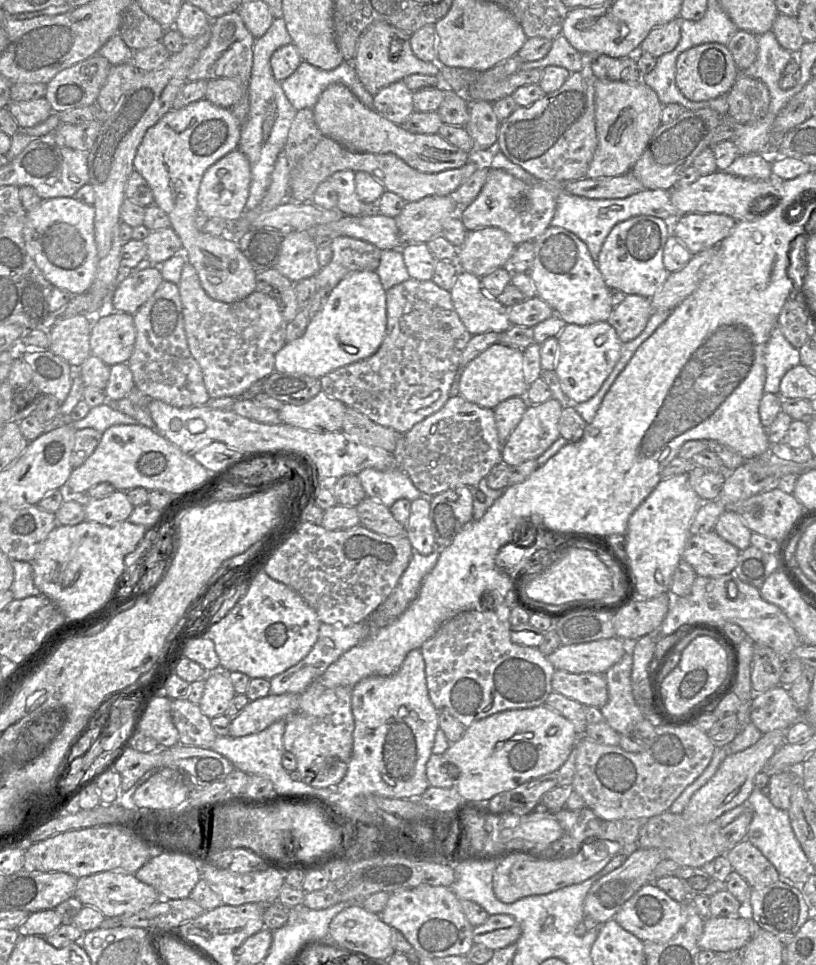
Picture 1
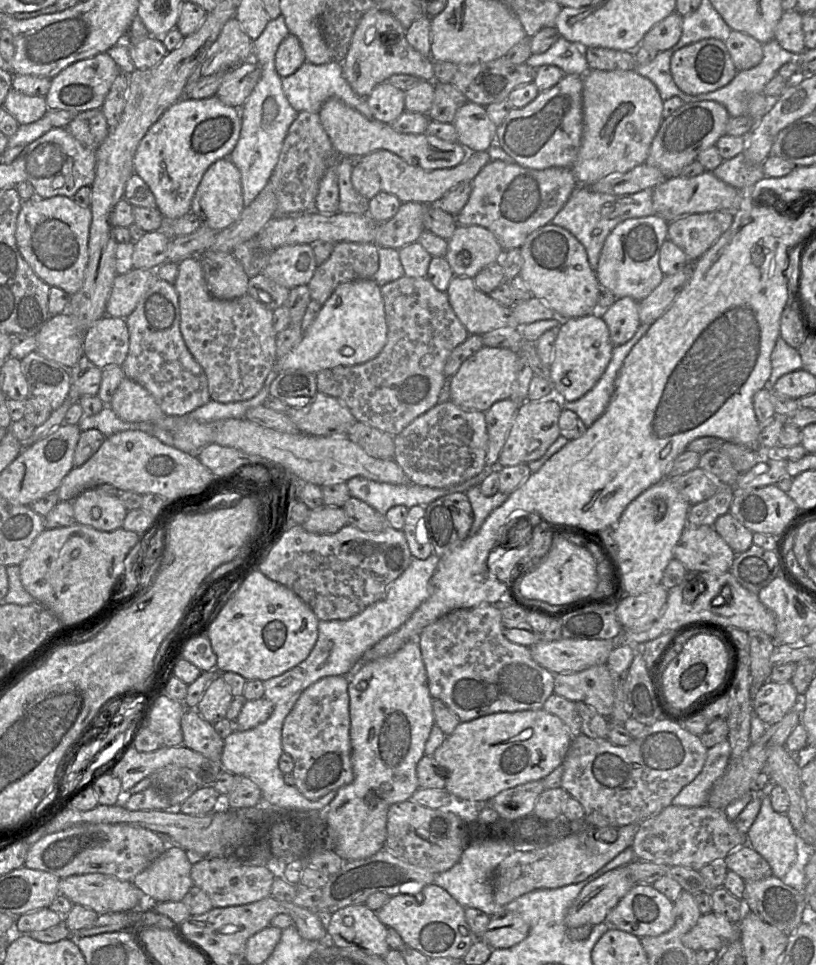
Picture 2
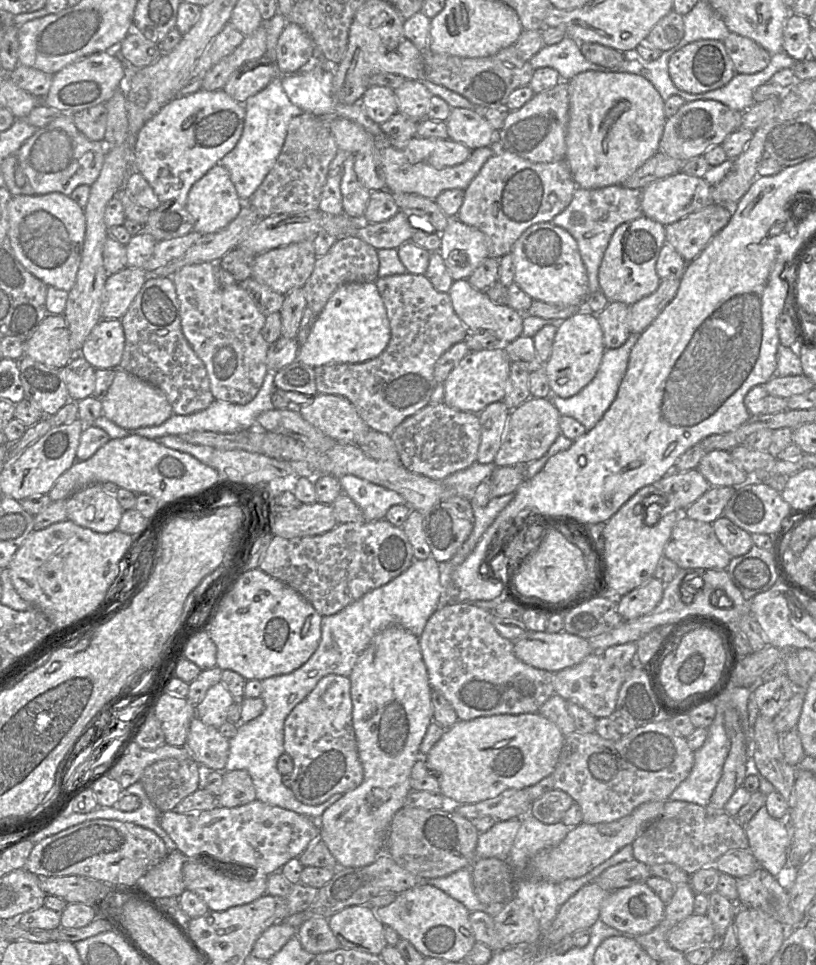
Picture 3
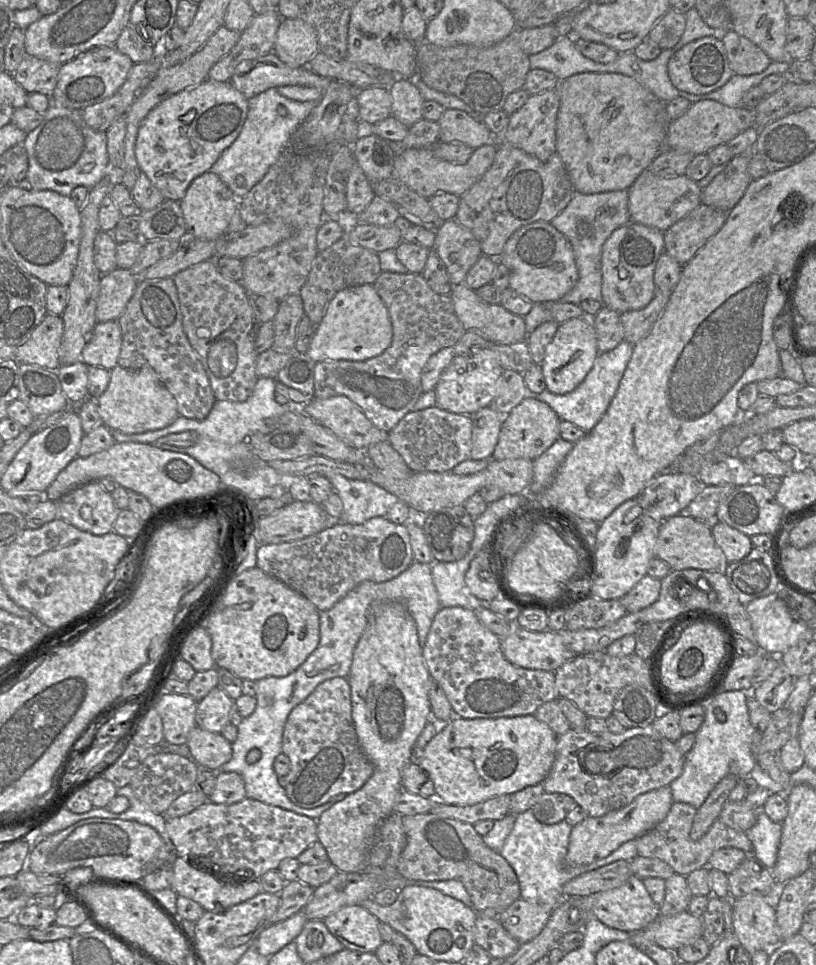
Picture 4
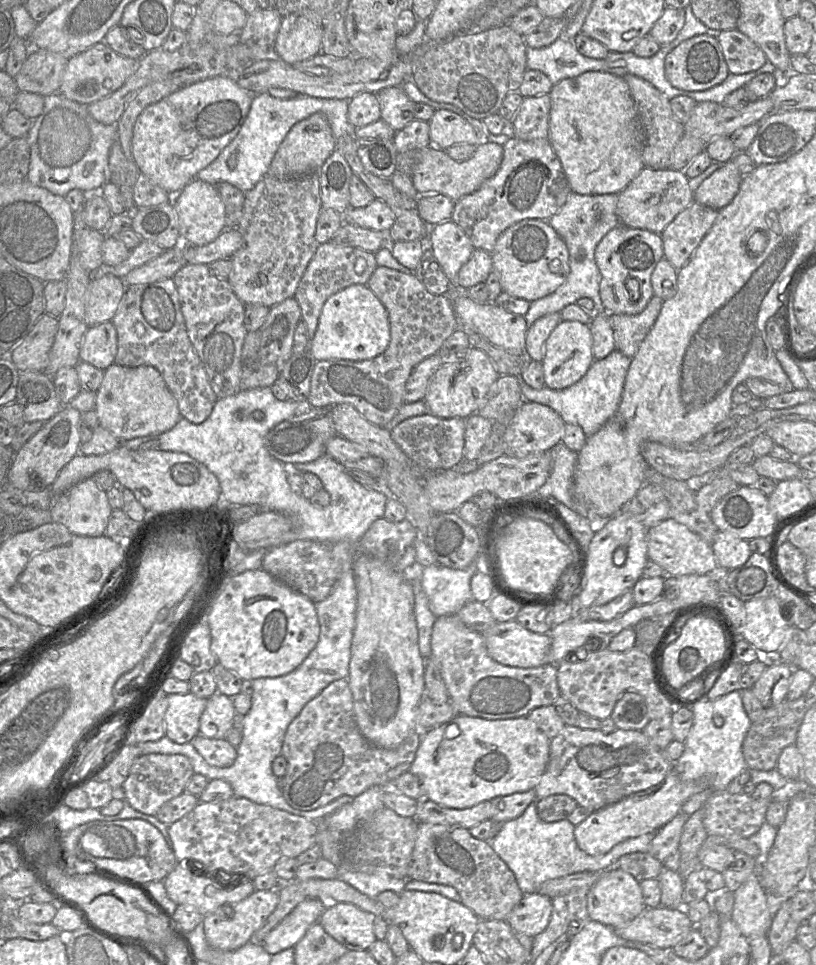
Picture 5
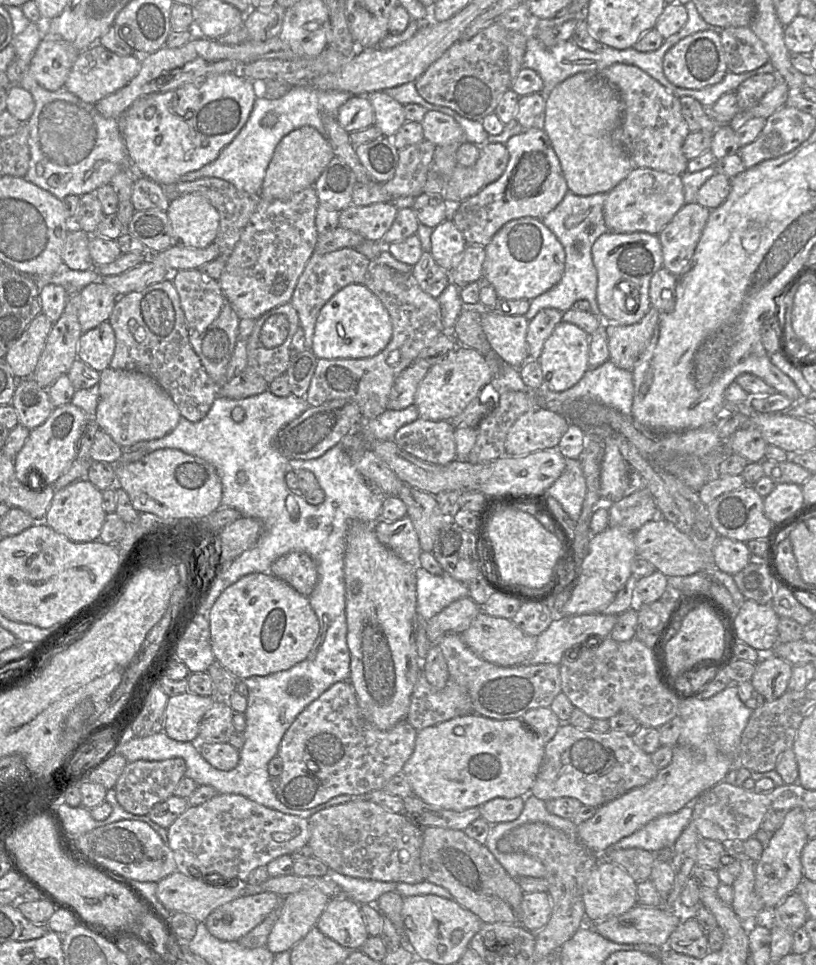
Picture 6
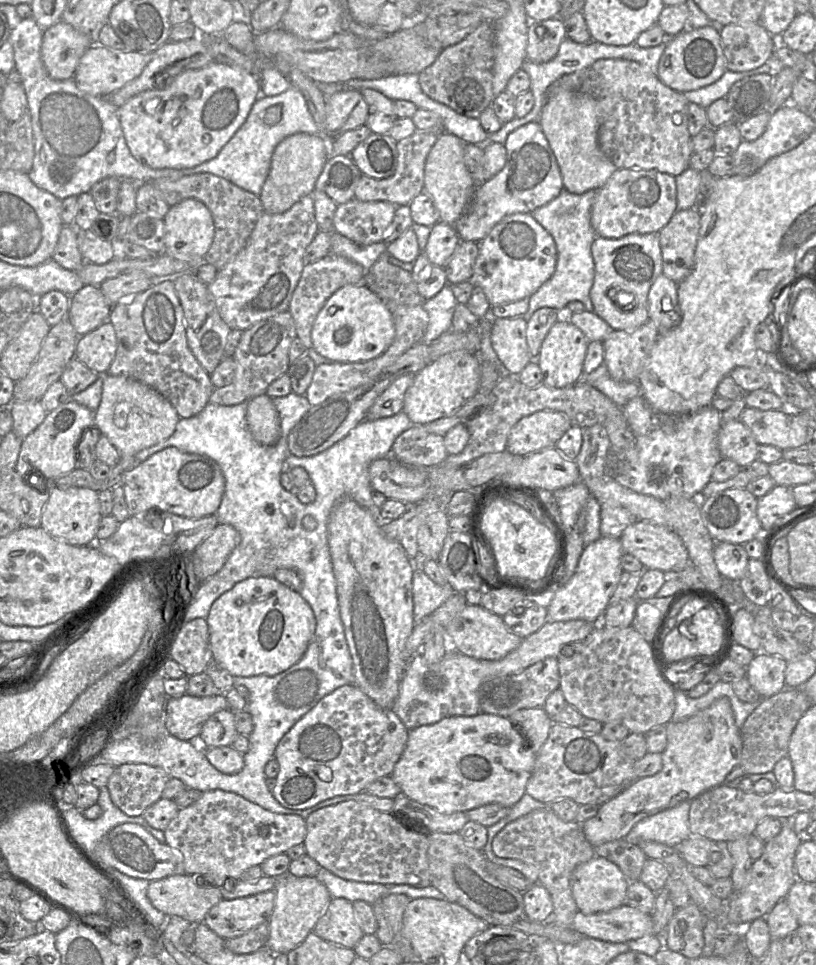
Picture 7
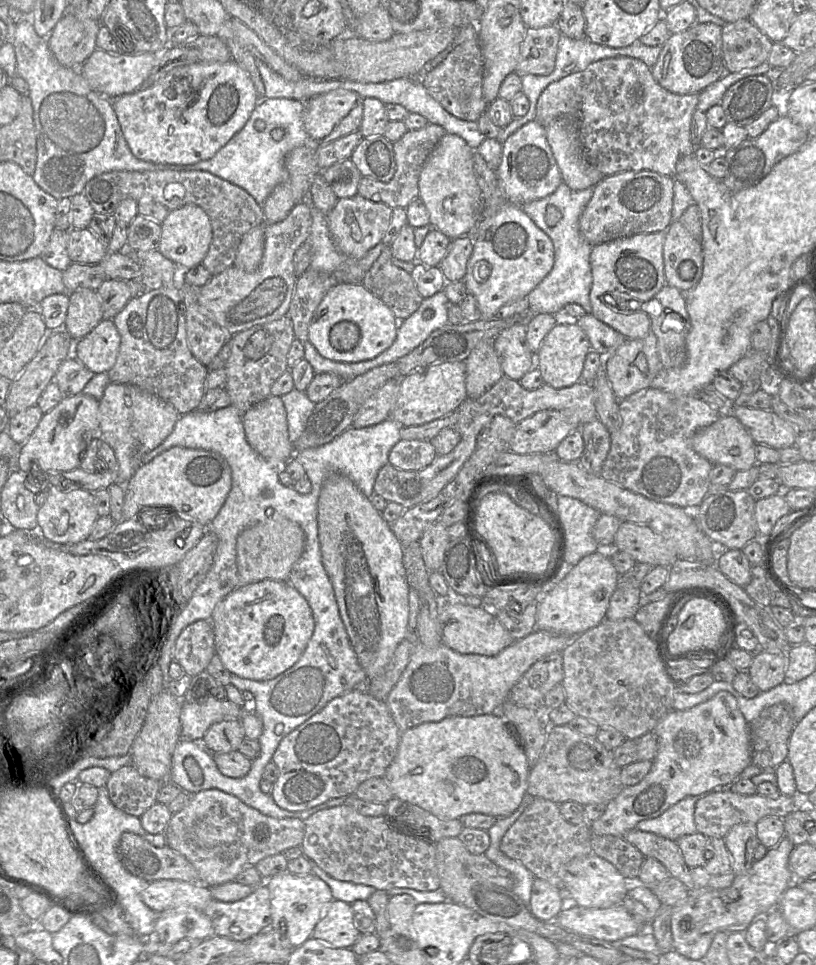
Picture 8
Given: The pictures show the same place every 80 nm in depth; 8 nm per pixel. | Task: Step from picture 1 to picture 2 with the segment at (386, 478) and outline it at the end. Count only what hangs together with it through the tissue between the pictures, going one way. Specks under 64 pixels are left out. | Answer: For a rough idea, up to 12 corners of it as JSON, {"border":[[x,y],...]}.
{"border":[[485,466],[453,486],[391,484],[355,476],[351,497],[385,515],[396,505],[427,506],[439,497],[466,492],[496,470]]}

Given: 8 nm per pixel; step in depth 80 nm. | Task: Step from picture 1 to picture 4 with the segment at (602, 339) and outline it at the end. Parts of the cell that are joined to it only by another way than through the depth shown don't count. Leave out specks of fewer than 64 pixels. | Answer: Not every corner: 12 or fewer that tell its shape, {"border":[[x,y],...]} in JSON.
{"border":[[588,317],[560,323],[541,363],[547,390],[573,391],[598,354]]}

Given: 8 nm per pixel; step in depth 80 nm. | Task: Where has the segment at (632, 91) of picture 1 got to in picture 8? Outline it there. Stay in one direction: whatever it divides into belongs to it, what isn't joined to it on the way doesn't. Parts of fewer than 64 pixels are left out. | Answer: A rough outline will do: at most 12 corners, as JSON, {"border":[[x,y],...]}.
{"border":[[573,122],[544,128],[562,181],[594,188],[605,177],[586,157]]}

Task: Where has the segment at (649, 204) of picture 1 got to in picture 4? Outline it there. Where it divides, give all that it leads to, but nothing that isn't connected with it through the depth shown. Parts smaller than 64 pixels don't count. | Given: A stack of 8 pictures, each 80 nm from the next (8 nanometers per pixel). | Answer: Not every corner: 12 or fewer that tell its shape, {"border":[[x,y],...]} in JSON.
{"border":[[628,190],[574,191],[550,223],[578,280],[559,301],[602,303],[602,250],[631,222]]}

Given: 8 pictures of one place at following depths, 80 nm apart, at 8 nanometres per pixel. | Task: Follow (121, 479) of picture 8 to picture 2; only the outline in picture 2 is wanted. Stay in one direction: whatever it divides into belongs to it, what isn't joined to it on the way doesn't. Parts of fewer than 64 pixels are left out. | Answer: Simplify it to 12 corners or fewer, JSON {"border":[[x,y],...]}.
{"border":[[127,377],[109,406],[126,422],[167,416],[144,387]]}

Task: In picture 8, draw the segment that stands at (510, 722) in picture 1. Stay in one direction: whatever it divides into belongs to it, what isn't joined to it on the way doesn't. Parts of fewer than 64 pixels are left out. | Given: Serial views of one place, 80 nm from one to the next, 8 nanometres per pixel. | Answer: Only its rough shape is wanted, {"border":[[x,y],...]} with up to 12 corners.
{"border":[[494,713],[402,731],[394,798],[511,815],[531,770]]}

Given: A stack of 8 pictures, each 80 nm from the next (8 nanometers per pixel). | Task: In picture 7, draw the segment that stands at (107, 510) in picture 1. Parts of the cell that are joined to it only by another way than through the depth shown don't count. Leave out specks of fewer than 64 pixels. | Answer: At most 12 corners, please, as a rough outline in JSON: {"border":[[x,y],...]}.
{"border":[[50,483],[40,526],[90,545],[102,518],[98,492]]}

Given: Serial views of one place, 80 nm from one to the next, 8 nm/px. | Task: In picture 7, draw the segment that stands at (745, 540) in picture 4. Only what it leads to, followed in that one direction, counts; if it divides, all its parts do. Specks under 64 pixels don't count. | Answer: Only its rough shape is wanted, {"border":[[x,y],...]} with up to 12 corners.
{"border":[[716,542],[714,560],[726,580],[739,581],[749,556],[742,544]]}

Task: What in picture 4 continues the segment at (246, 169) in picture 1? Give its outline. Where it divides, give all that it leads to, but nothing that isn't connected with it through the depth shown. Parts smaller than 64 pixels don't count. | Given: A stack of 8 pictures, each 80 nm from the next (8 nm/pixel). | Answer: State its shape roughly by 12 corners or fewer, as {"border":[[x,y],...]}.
{"border":[[213,172],[179,204],[190,238],[217,240],[238,219],[239,200]]}

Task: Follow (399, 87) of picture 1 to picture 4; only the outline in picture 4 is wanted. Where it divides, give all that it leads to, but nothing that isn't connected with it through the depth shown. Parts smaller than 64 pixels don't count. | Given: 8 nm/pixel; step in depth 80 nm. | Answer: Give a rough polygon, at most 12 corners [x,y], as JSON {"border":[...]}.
{"border":[[389,87],[356,95],[358,118],[372,126],[392,114]]}

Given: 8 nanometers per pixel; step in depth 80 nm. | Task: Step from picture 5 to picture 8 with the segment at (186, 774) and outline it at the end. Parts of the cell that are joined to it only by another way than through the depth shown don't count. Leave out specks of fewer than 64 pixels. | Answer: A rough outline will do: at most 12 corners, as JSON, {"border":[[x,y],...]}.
{"border":[[130,764],[106,787],[118,809],[140,817],[157,803],[163,782]]}

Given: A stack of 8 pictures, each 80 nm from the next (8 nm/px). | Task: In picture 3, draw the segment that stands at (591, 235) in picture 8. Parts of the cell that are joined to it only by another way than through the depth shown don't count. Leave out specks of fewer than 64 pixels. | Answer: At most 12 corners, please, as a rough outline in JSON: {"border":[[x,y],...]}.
{"border":[[678,172],[641,190],[643,216],[666,226],[713,204],[711,185]]}

